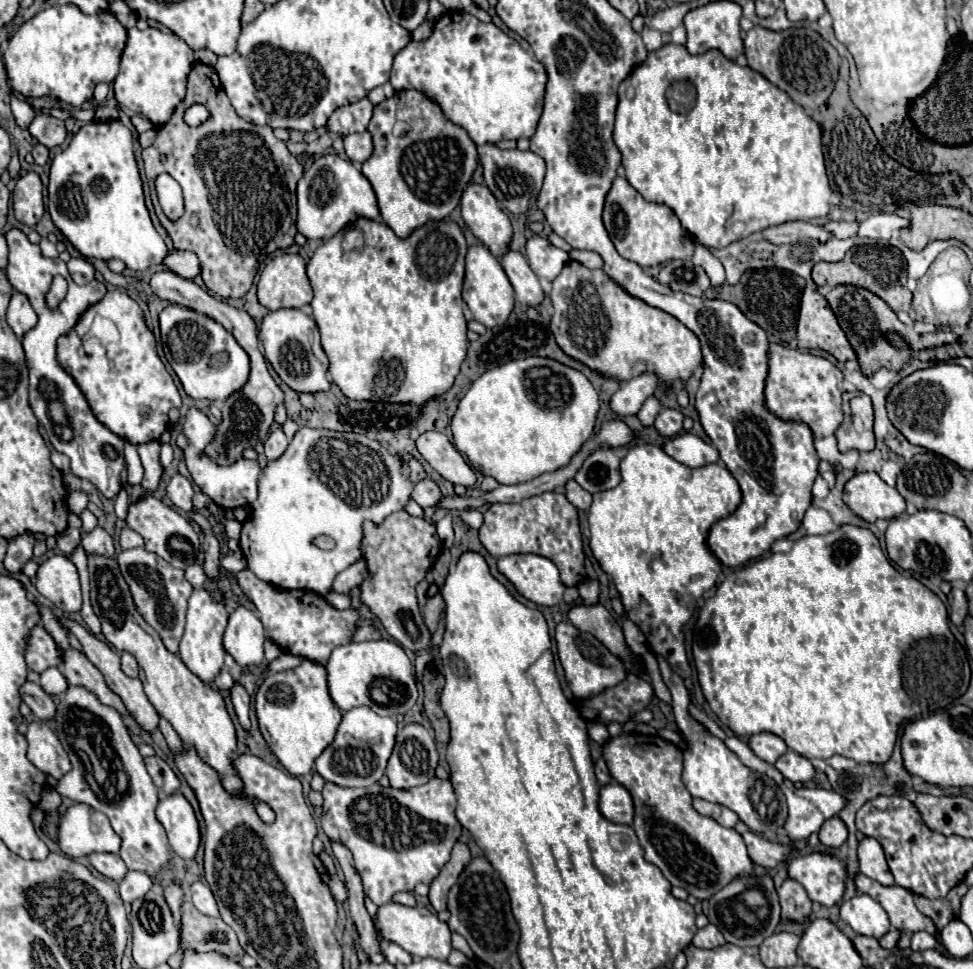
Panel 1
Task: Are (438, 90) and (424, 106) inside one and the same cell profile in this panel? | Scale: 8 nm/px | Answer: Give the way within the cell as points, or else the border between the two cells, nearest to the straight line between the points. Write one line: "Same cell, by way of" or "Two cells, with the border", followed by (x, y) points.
Two cells, with the border (395, 91), (416, 89), (416, 91), (421, 91), (430, 99), (436, 101), (442, 108), (444, 115), (452, 123), (463, 127), (477, 146)

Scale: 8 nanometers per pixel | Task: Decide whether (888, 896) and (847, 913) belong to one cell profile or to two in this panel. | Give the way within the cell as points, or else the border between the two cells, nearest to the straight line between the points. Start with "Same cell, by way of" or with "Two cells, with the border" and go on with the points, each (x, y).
Two cells, with the border (859, 892), (870, 895), (874, 901), (878, 901), (882, 905), (884, 911), (888, 914), (891, 926)

